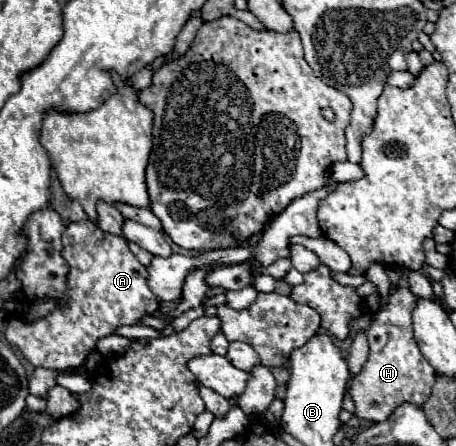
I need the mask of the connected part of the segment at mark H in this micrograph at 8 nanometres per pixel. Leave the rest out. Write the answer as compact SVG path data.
M399 288L389 296L385 308L381 308L367 332L369 340L369 358L359 376L351 380L351 396L355 400L355 414L363 420L381 422L387 420L393 408L401 402L413 402L421 406L435 384L435 370L427 358L419 352L419 346L413 338L411 312L413 312L413 292L409 288Z

